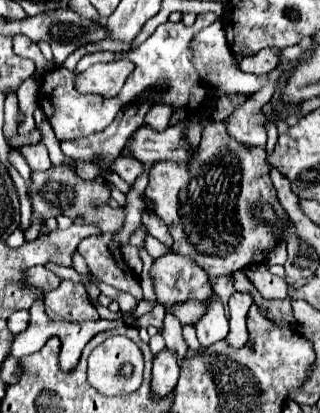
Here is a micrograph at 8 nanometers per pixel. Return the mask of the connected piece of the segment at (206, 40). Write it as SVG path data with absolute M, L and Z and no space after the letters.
M220 22L210 24L208 28L204 28L198 38L194 40L194 50L198 52L196 56L196 66L198 70L210 80L210 84L214 86L216 94L228 94L228 92L244 92L244 94L254 94L260 90L262 86L262 78L256 74L246 74L242 70L238 70L232 64L232 58L228 56L228 42L224 36L224 26Z

